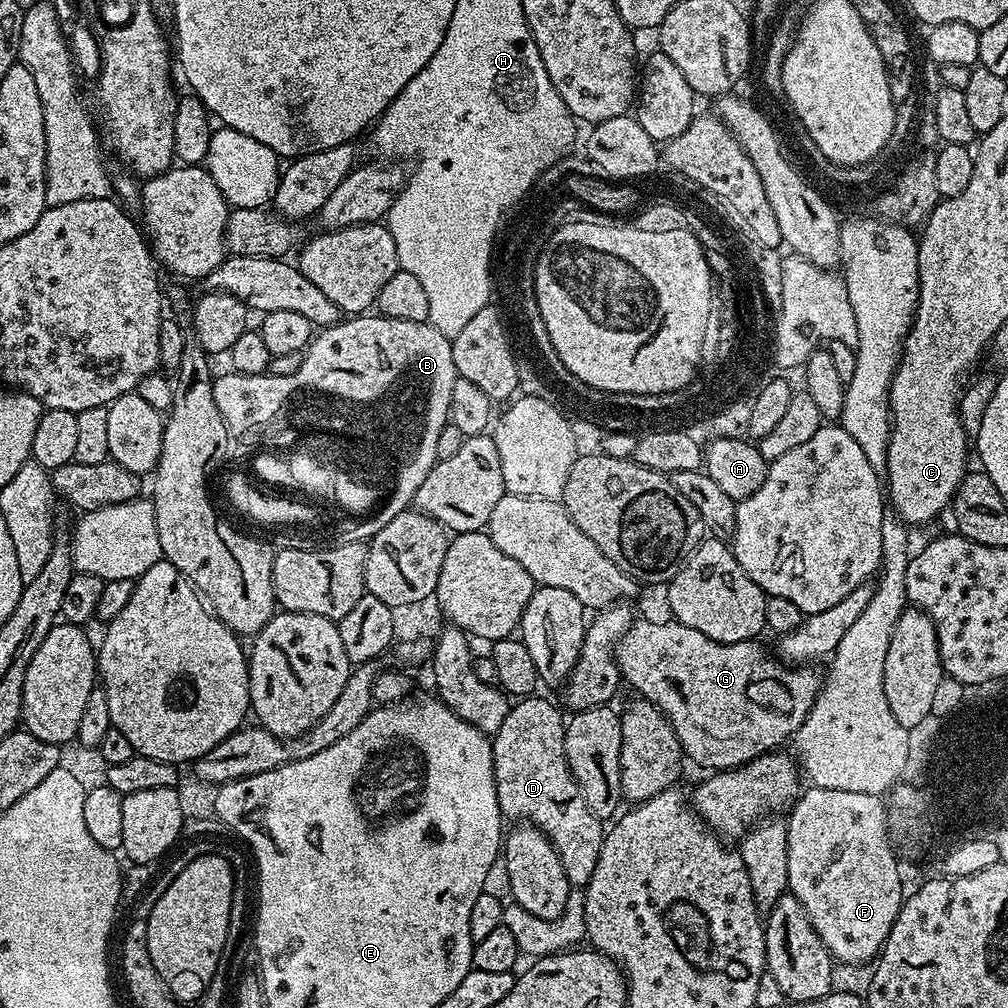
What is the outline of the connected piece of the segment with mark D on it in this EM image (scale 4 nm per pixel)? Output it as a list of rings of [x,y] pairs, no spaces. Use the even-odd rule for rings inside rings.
[[[533,694],[517,699],[511,705],[506,714],[506,722],[502,722],[502,726],[491,737],[492,741],[492,761],[494,762],[494,782],[496,783],[496,793],[498,794],[498,806],[500,807],[501,817],[516,820],[521,816],[521,821],[527,822],[531,827],[538,829],[539,832],[544,832],[546,838],[554,846],[554,850],[558,854],[558,858],[562,862],[562,870],[566,870],[566,878],[569,885],[584,886],[587,885],[590,874],[594,874],[594,866],[598,862],[598,854],[600,847],[604,841],[605,825],[596,817],[593,812],[586,806],[586,798],[582,798],[582,790],[578,786],[578,782],[574,778],[574,774],[570,770],[570,766],[566,762],[566,750],[564,749],[564,725],[565,717],[560,717],[560,712],[548,700],[543,700],[540,694]]]

